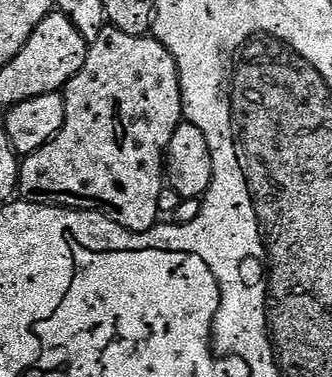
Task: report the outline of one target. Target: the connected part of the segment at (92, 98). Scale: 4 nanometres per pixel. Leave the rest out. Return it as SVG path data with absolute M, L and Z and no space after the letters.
M110 27L103 29L101 35L97 35L97 39L88 44L85 63L81 67L81 71L77 71L77 75L73 75L73 79L68 83L63 93L63 102L65 103L65 123L61 127L61 131L57 131L54 139L42 145L35 153L26 154L22 158L19 167L18 192L24 198L34 199L45 205L62 205L68 209L98 211L105 214L109 219L113 219L113 223L117 223L134 233L144 233L154 229L161 217L159 200L161 199L161 191L165 187L167 148L173 139L173 133L185 121L181 87L179 86L179 68L171 52L153 35L138 37L137 35L125 35L125 31L117 31Z

